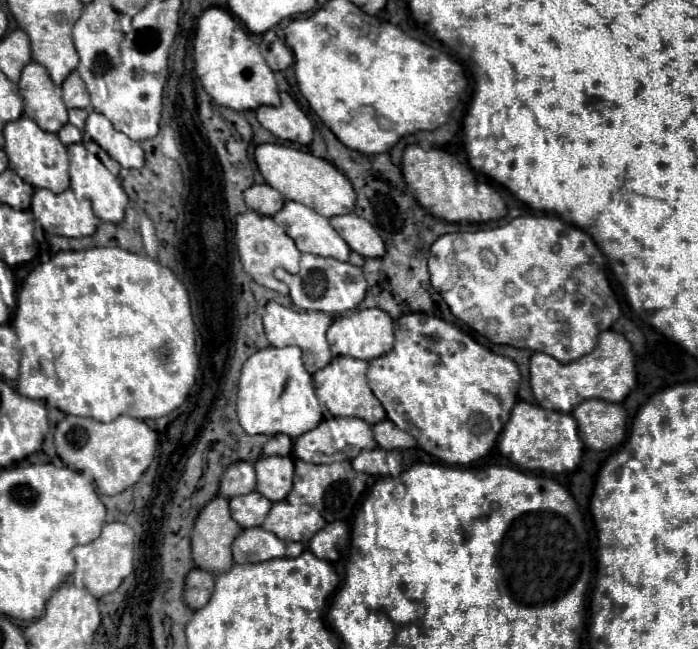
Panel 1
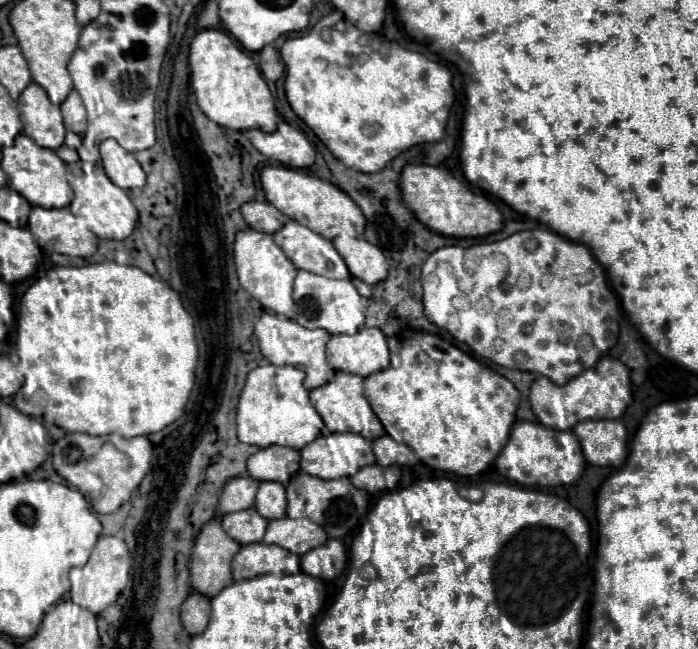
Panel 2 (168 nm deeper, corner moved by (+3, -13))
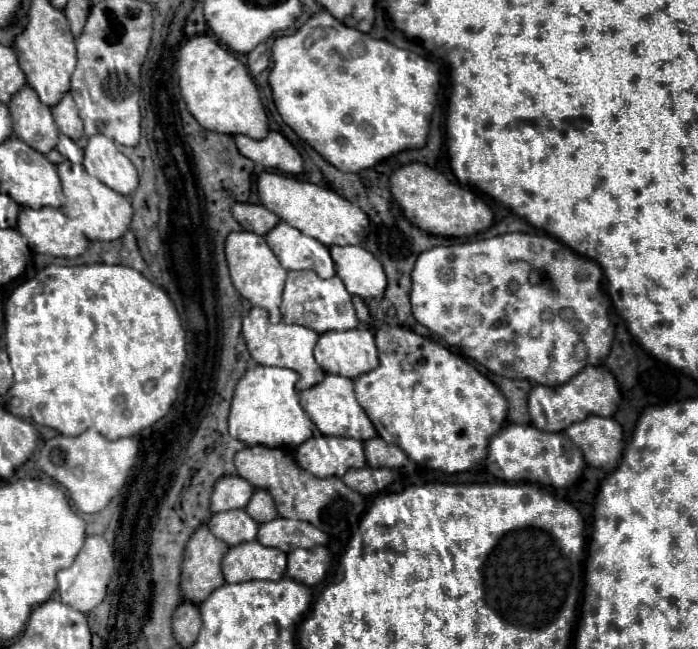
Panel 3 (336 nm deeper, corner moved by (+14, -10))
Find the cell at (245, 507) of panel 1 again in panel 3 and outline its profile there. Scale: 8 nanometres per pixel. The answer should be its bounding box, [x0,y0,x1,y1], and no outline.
[208,509,258,545]

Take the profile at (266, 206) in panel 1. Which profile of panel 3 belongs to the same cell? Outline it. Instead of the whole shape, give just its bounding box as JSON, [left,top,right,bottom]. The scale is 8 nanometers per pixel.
[232,203,278,235]

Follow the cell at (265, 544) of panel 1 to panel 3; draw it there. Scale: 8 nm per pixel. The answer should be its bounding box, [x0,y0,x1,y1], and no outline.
[222,541,286,583]

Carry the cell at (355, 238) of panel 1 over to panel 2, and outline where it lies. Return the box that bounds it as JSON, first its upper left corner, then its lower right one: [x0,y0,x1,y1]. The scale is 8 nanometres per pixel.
[333,236,389,286]

